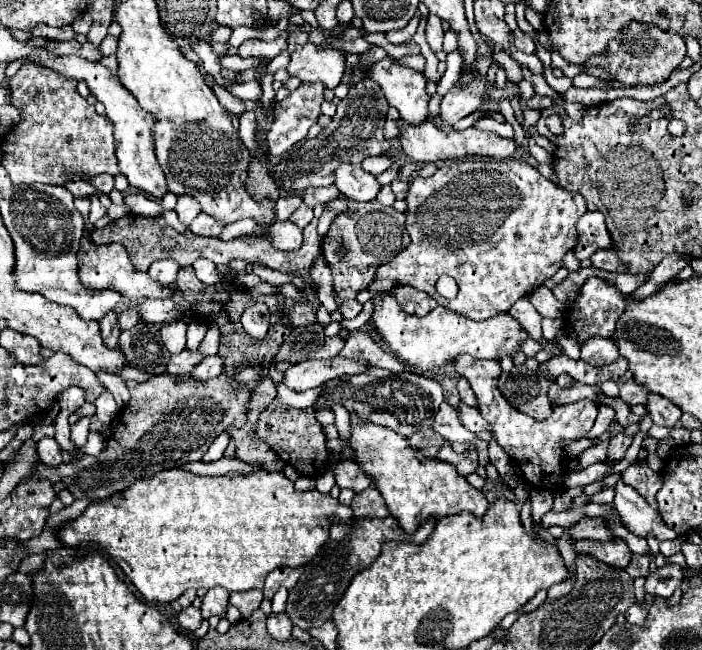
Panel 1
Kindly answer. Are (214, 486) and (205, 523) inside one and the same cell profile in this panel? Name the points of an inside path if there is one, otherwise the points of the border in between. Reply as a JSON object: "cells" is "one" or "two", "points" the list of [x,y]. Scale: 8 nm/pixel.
{"cells":"one","points":[[205,504],[206,522]]}

